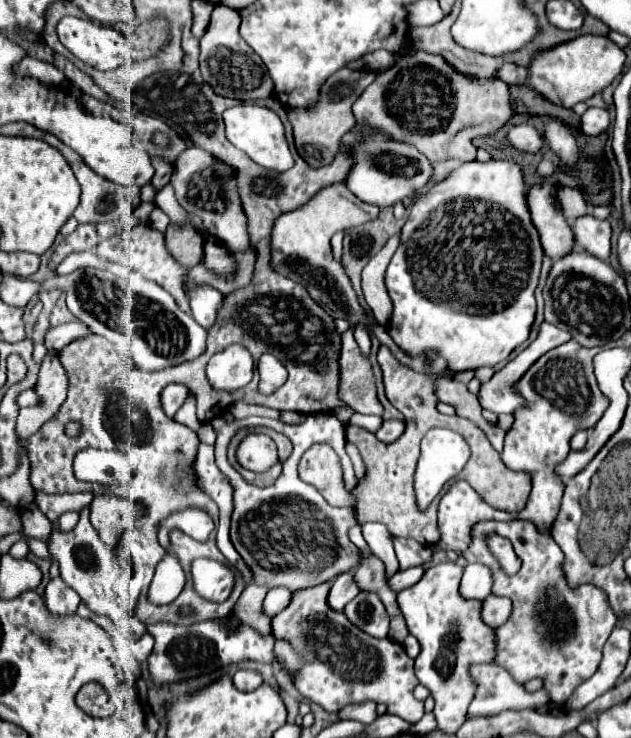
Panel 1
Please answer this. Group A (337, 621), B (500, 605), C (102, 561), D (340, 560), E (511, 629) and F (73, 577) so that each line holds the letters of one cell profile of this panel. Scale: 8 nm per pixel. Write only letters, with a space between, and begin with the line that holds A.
A
B
C F
D
E

